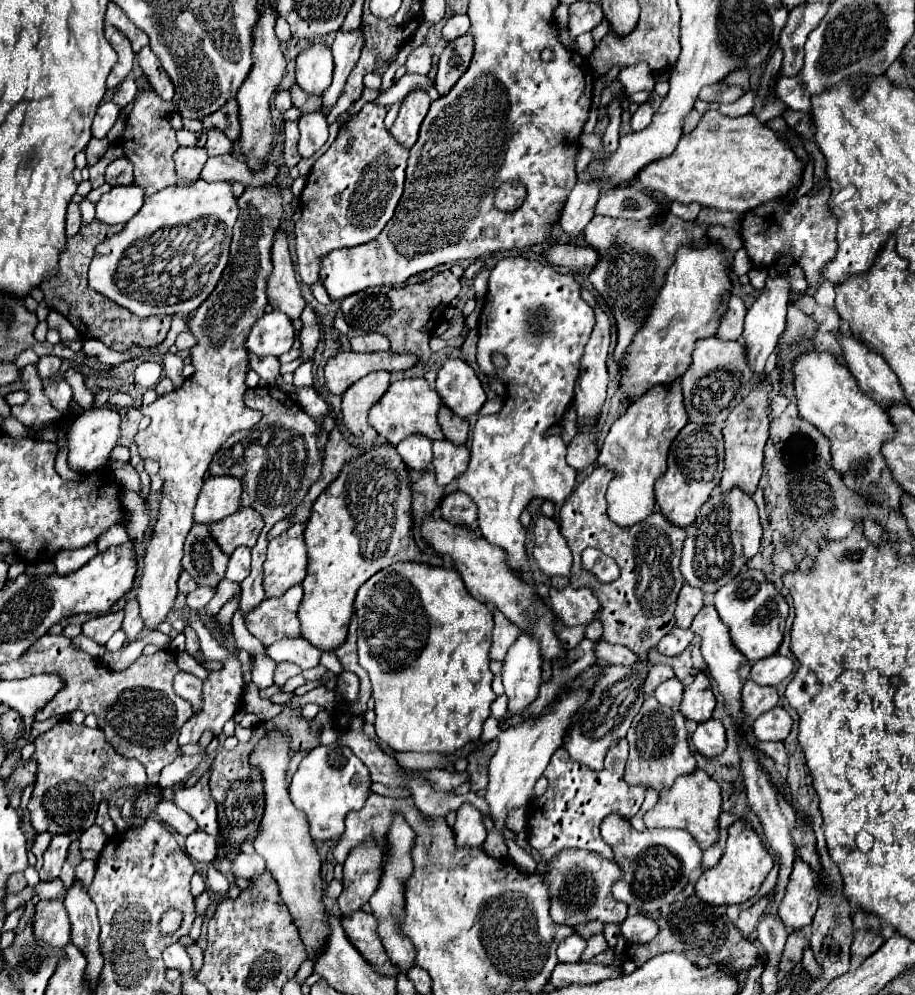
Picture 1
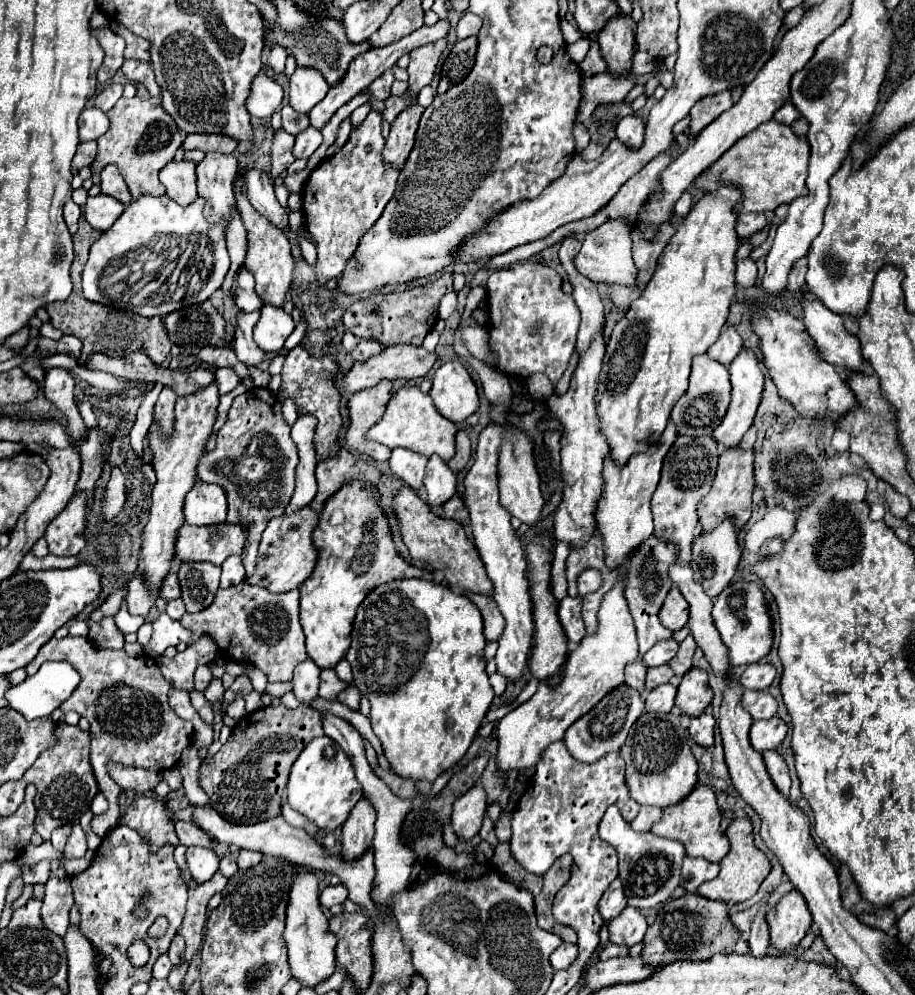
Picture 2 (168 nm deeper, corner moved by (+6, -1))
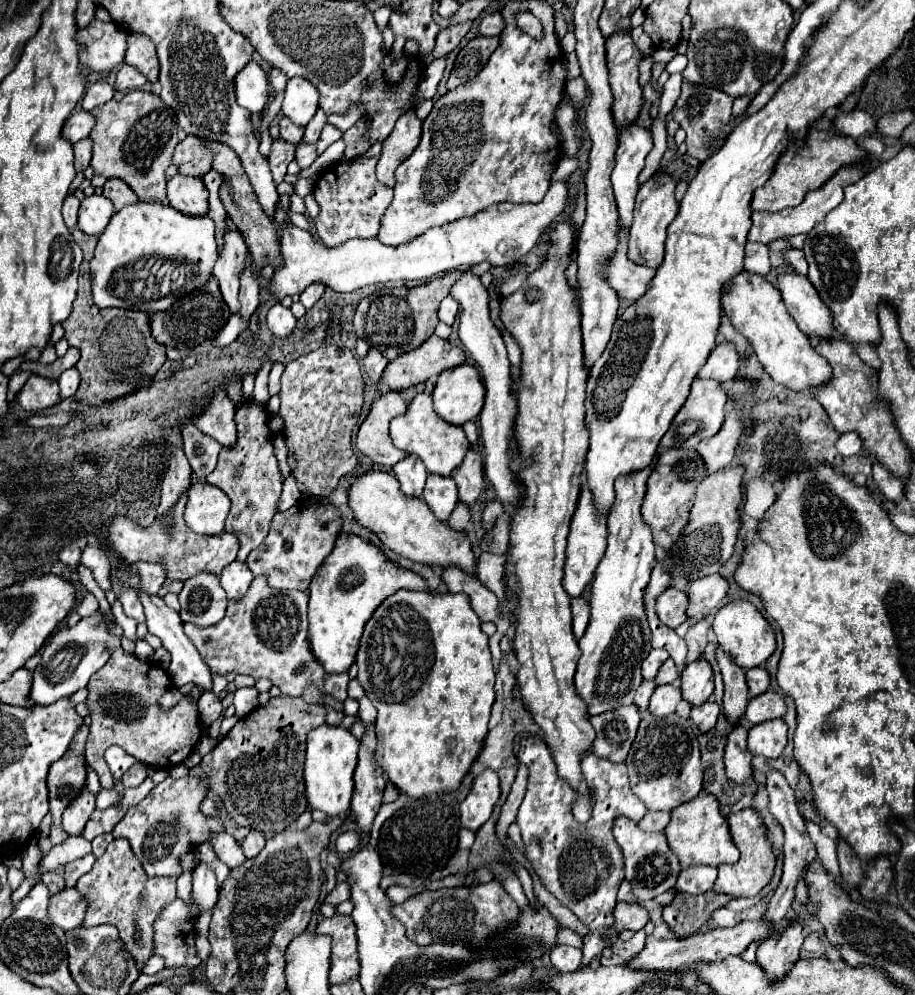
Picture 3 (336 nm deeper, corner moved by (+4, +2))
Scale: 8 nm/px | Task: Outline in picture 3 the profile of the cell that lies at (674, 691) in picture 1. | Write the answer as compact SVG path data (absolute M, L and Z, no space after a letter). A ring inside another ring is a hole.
M658 685L650 697L650 713L664 717L676 711L676 705L680 701L680 689L674 685Z

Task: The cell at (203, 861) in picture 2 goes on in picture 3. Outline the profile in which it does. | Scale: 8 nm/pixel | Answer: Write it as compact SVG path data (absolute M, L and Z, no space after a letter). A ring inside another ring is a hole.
M198 863L192 871L192 897L198 903L200 911L208 911L216 905L218 899L218 883L212 867L208 863Z

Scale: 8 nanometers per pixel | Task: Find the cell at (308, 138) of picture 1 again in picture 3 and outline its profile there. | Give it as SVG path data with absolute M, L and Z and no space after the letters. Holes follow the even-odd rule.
M300 141L296 145L296 161L300 165L300 169L306 169L308 165L312 165L312 161L318 157L316 153L316 145L314 143L304 143Z

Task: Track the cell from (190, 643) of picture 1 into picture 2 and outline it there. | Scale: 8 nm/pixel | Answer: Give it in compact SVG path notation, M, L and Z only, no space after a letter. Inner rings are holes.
M198 666L196 674L194 674L194 688L198 692L204 692L208 688L208 684L212 682L212 672L208 666Z

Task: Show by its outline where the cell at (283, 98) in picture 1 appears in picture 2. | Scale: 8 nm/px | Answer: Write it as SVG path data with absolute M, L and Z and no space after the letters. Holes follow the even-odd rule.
M260 72L250 86L250 94L246 98L246 110L258 118L272 116L272 112L280 106L282 96L284 96L282 86Z

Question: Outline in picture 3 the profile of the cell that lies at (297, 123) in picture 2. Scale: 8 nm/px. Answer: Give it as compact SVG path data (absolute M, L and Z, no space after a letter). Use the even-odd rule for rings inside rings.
M282 117L280 119L280 137L286 141L292 141L292 143L300 143L304 137L304 127L290 123L288 117Z

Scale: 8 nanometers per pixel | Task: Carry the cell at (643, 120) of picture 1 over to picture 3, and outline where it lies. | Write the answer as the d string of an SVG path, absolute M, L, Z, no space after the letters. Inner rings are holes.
M630 125L620 131L620 145L616 151L616 167L612 171L612 187L620 225L632 223L634 197L638 193L638 175L644 169L646 155L652 151L652 135L640 125Z

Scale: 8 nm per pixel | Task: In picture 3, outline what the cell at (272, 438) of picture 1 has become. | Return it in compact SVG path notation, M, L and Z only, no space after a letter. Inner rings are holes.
M252 399L236 405L234 423L238 427L238 439L232 447L222 447L218 455L216 469L206 477L210 485L220 487L232 501L224 531L234 533L240 541L238 561L246 561L250 551L254 551L266 537L270 521L278 509L284 477L274 455L272 431L270 431L270 413L264 405L254 403Z

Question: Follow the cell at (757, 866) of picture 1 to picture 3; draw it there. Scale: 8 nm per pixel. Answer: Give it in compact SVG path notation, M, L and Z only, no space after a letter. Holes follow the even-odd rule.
M742 809L738 813L732 813L728 817L728 823L730 823L730 835L734 839L734 845L740 849L740 859L732 865L718 867L718 879L714 883L714 891L730 895L730 897L754 897L772 879L776 855L772 853L772 845L768 843L764 835L766 831L764 823L754 809Z

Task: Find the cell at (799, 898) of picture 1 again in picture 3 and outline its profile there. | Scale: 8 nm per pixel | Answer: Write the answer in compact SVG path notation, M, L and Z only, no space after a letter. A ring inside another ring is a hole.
M798 921L788 923L784 931L780 931L778 935L770 935L758 945L756 963L760 963L760 967L764 967L768 975L772 975L772 979L778 979L780 975L786 975L792 963L796 963L802 943L802 925Z

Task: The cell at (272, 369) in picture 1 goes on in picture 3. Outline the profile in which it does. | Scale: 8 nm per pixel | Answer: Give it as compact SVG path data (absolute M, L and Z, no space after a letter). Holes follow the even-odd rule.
M226 233L224 235L224 247L220 255L220 263L214 267L214 277L218 279L222 297L232 313L240 313L238 303L238 289L240 289L240 271L242 261L246 257L246 245L244 239L238 233Z

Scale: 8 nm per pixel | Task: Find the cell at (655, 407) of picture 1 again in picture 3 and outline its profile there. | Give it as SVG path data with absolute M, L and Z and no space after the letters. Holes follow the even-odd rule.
M658 455L642 471L620 475L616 481L616 499L608 513L608 547L596 567L592 583L590 623L584 637L578 641L582 655L578 659L574 685L590 715L600 715L612 707L632 703L634 691L642 681L640 663L652 649L648 623L644 619L642 593L650 579L656 547L652 543L650 527L642 519L640 507L646 497L648 475L656 467L656 461Z

